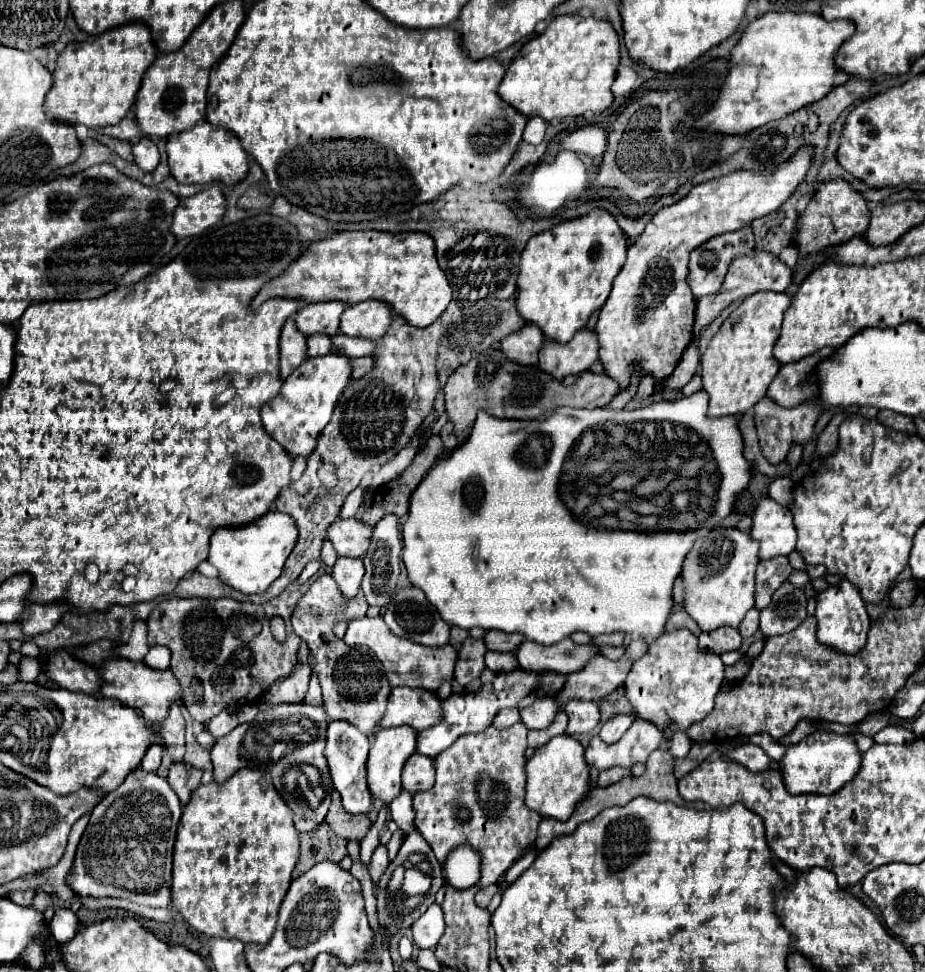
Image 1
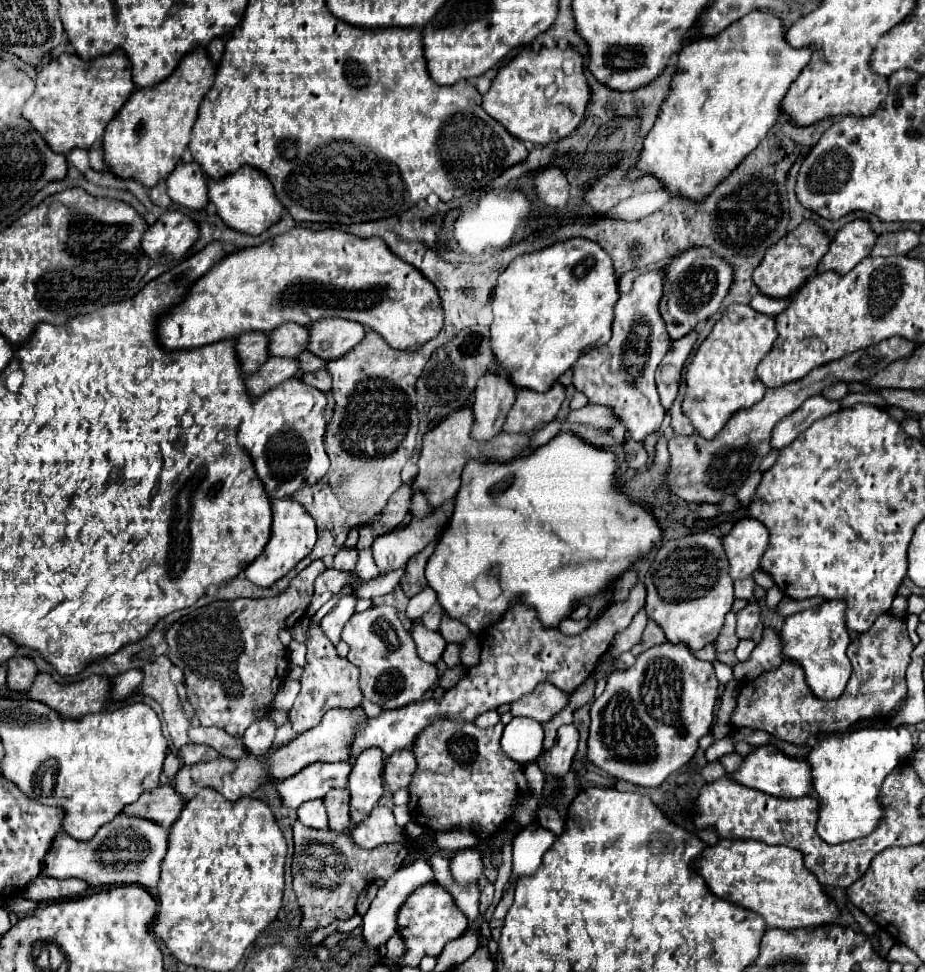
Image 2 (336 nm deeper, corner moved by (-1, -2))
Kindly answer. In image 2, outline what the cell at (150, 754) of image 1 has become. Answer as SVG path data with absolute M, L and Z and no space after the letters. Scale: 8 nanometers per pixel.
M167 755L167 759L165 759L165 767L163 767L163 773L165 773L169 779L173 779L175 773L179 771L179 767L181 767L179 757L177 757L177 755Z

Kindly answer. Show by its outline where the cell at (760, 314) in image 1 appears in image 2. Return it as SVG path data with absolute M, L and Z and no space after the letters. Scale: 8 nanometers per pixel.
M729 305L723 317L713 325L707 339L699 345L685 373L685 399L681 411L689 417L695 433L703 439L713 439L733 413L739 409L749 409L767 391L757 375L755 367L771 351L777 339L775 317L763 315L749 305Z

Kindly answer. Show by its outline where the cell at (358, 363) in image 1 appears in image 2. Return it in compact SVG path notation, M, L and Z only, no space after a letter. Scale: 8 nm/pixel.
M323 369L317 371L317 373L303 373L299 379L303 383L307 383L307 385L319 389L319 391L323 391L323 393L327 393L331 389L331 375L327 371L323 371Z

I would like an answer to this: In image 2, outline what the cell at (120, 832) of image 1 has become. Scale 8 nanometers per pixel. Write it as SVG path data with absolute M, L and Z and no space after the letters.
M119 815L103 825L91 841L77 841L67 833L57 833L51 849L43 857L43 873L55 879L77 877L91 887L139 885L155 891L159 881L159 865L167 851L167 831L153 821Z

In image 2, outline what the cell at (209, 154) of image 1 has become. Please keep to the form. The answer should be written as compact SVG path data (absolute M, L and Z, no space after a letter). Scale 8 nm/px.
M243 167L231 177L223 177L219 181L209 179L209 201L217 207L217 213L221 215L225 225L247 235L261 235L283 215L283 205L277 201L271 181L267 181L261 171L251 167Z

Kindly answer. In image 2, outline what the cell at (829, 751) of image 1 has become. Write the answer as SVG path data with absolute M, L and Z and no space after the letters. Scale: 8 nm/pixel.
M761 745L755 747L741 763L737 771L733 771L733 781L743 785L743 787L755 787L761 793L773 795L773 797L805 797L811 793L813 783L811 783L811 767L807 765L805 759L793 759L783 755L779 749L773 745Z

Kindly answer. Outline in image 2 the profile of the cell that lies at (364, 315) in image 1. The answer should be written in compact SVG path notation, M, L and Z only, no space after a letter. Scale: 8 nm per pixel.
M323 319L309 329L307 351L315 353L323 361L339 359L351 351L363 339L363 325L347 319Z

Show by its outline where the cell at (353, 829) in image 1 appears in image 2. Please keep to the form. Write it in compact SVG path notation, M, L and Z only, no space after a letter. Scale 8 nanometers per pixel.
M331 789L323 799L329 817L329 829L347 831L349 829L349 793L347 789Z

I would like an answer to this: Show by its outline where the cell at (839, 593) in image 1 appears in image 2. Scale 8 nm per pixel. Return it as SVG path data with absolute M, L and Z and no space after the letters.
M825 601L815 609L793 613L785 617L783 629L779 633L783 657L801 665L807 687L815 697L825 701L837 699L843 693L851 673L851 663L845 655L849 647L849 633L845 627L845 607L847 607L845 601Z

